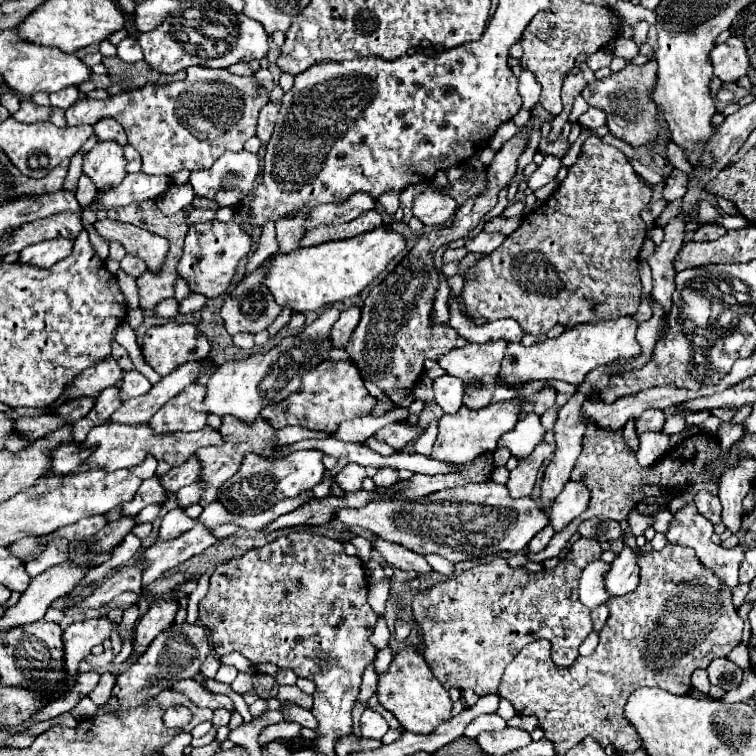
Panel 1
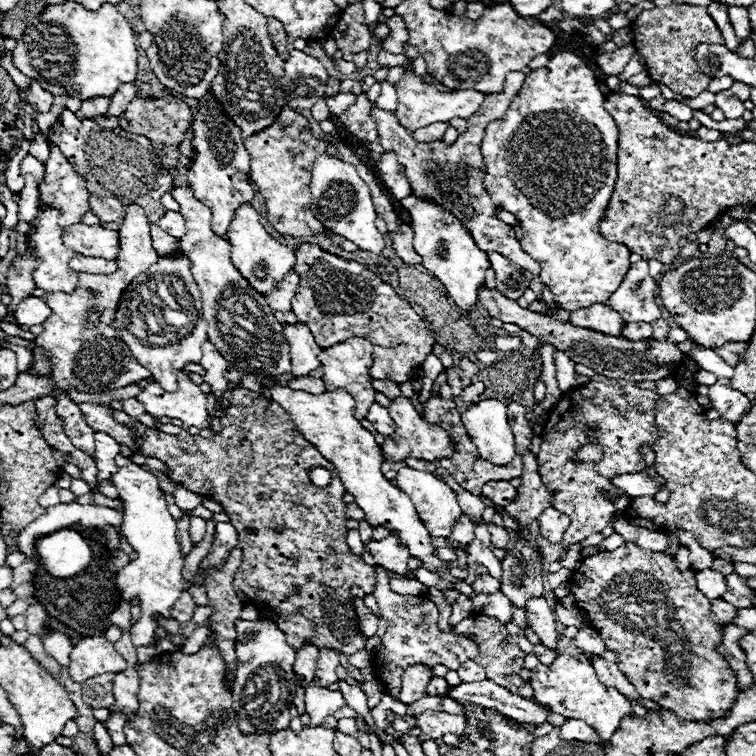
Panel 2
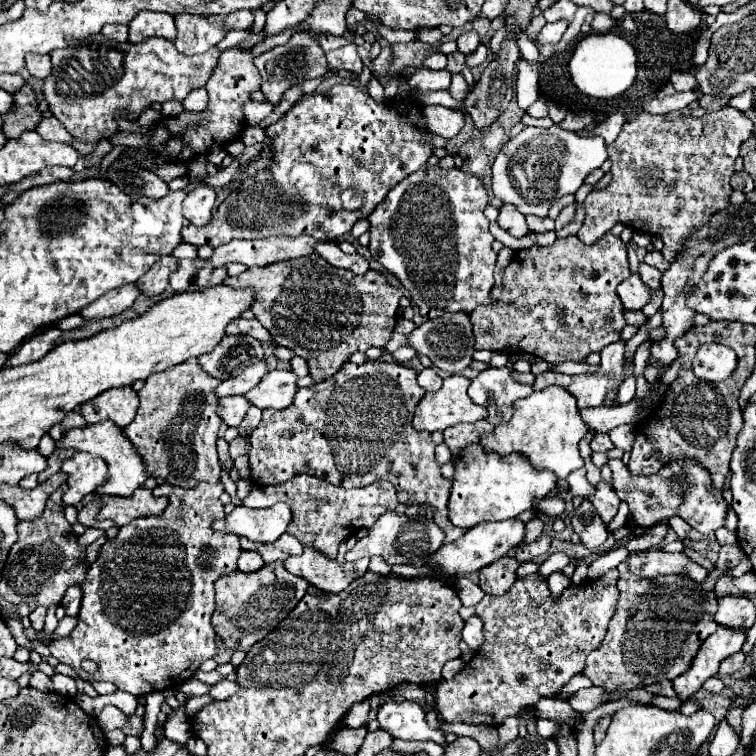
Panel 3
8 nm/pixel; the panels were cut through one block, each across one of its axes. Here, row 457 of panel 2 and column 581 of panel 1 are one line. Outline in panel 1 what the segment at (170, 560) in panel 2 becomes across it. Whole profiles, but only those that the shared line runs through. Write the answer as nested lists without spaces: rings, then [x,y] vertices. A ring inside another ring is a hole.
[[[588,108],[588,112],[584,116],[580,116],[578,120],[584,128],[598,128],[598,126],[604,126],[606,124],[606,114],[600,110],[600,108]]]

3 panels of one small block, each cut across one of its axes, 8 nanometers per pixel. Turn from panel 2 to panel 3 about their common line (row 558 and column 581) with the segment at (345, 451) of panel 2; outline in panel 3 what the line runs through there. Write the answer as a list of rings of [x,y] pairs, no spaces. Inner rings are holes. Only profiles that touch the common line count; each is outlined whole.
[[[548,386],[544,392],[532,392],[528,398],[514,404],[514,416],[508,424],[496,426],[492,434],[480,436],[480,446],[484,452],[496,452],[500,456],[522,454],[536,470],[550,470],[558,480],[566,478],[570,472],[584,466],[578,444],[586,436],[588,426],[578,414],[574,396],[564,388]]]

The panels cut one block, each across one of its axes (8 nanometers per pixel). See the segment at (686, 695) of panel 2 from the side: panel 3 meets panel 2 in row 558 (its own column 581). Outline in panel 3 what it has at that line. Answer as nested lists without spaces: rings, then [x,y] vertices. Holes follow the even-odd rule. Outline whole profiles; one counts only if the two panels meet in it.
[[[608,570],[592,582],[580,586],[568,586],[560,598],[552,598],[548,582],[540,574],[528,574],[518,578],[510,592],[504,596],[484,596],[476,606],[476,616],[482,620],[484,644],[478,648],[470,664],[462,668],[452,680],[440,680],[434,694],[434,706],[444,722],[464,722],[464,724],[488,724],[500,726],[504,718],[518,716],[522,710],[536,706],[540,698],[554,698],[560,688],[574,676],[584,672],[586,656],[600,646],[606,636],[608,622],[616,612],[618,600],[618,570]]]

